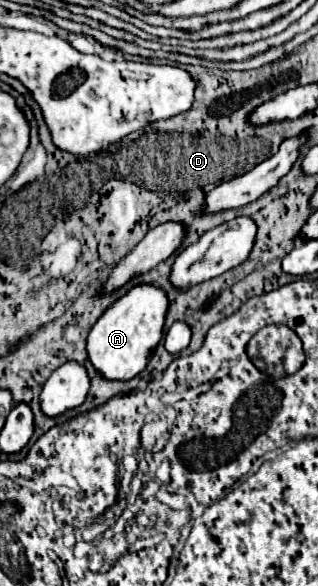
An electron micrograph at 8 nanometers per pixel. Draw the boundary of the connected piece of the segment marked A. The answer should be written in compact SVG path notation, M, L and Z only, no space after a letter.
M140 283L134 285L116 299L94 323L90 335L88 335L88 355L92 365L106 377L114 381L128 381L140 371L144 371L146 363L150 361L156 345L162 339L162 329L164 329L164 319L168 313L168 297L166 291Z

